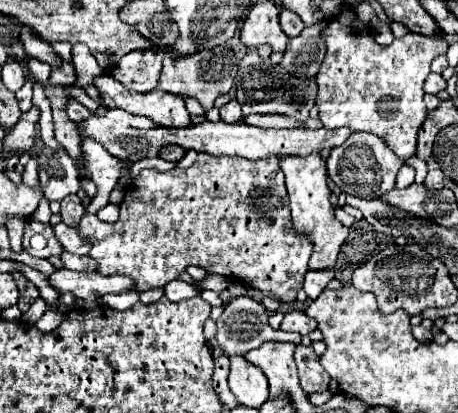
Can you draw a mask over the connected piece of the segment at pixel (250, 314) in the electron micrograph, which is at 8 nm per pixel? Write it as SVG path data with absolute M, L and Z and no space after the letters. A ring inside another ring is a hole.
M236 297L232 299L226 307L224 313L218 317L216 321L218 325L218 333L216 333L216 341L222 347L222 351L232 357L232 355L244 355L250 349L260 347L266 341L284 341L292 342L296 345L301 344L301 335L298 333L290 333L272 329L268 323L268 311L264 309L262 303L250 299L250 297Z

